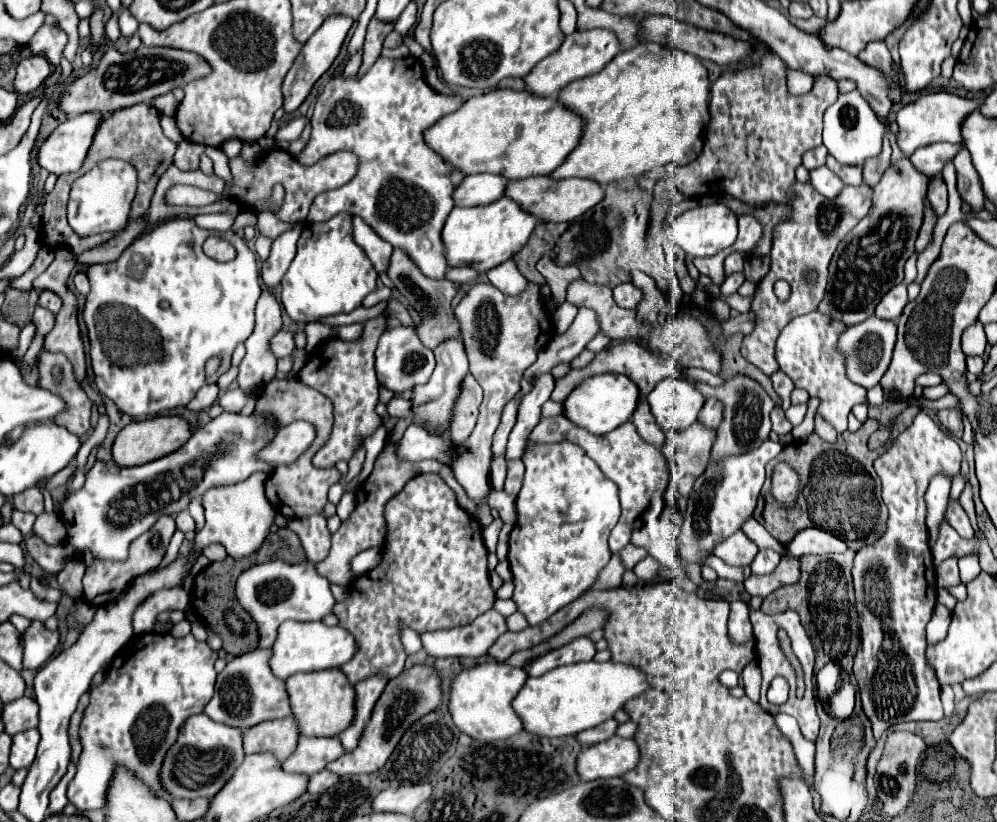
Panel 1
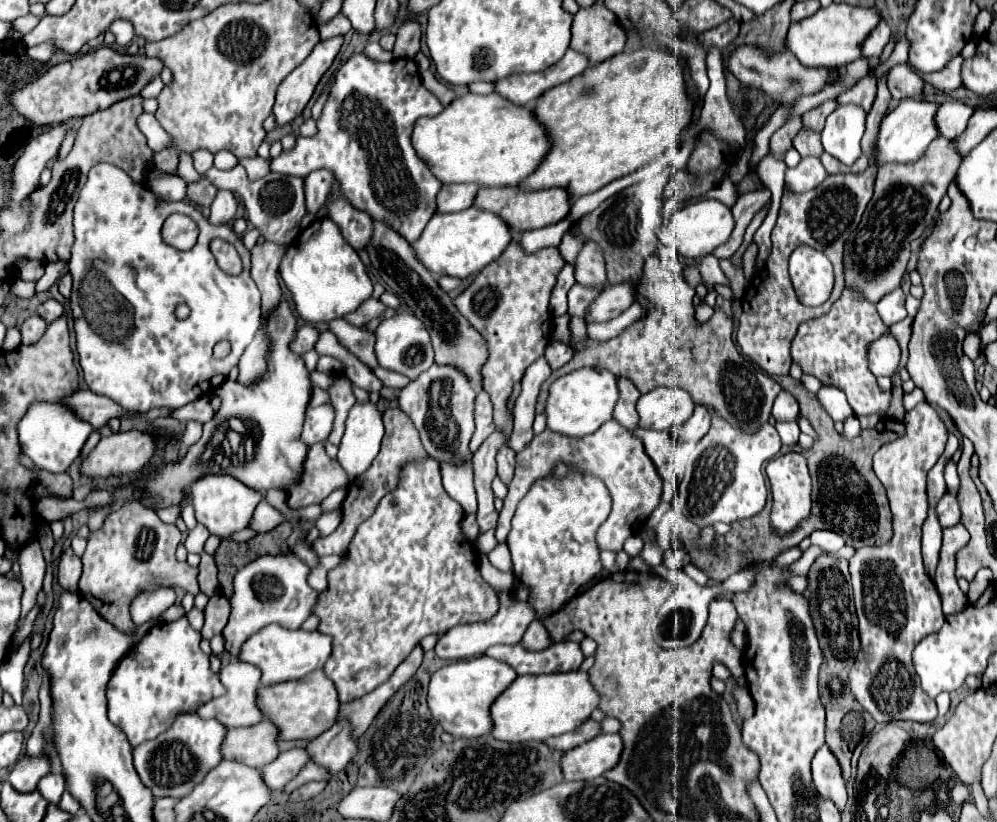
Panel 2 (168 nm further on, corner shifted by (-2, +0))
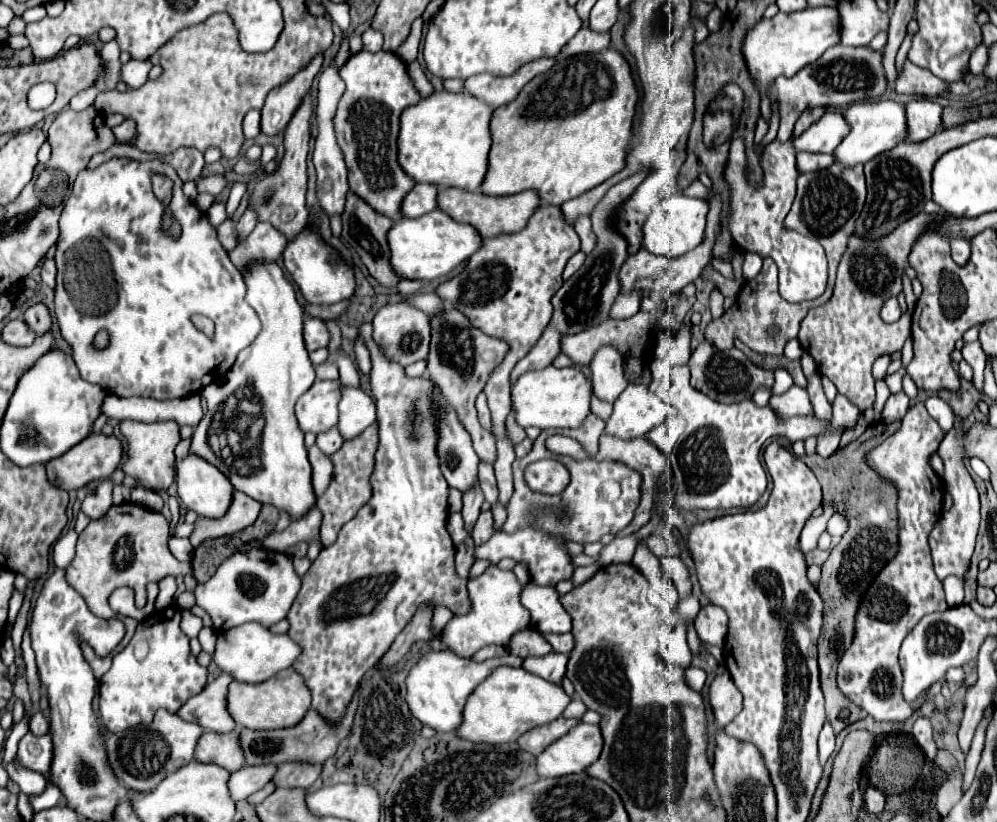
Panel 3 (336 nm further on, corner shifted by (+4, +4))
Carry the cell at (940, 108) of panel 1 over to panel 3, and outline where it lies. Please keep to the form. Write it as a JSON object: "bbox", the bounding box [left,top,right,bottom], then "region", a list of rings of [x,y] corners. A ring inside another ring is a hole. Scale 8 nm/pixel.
{"bbox":[833,100,907,168],"region":[[[891,100],[855,102],[849,108],[845,108],[841,114],[845,116],[845,122],[849,124],[849,134],[833,150],[833,158],[837,164],[841,164],[845,168],[865,164],[867,160],[873,160],[877,154],[887,152],[889,148],[893,148],[901,140],[905,140],[907,124],[905,124],[905,106],[903,104],[891,102]]]}

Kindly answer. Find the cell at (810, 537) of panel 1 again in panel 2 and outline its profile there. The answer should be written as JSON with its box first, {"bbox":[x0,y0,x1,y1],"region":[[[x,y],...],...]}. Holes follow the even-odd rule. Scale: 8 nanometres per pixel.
{"bbox":[809,530,845,554],"region":[[[815,530],[815,532],[811,532],[809,538],[811,538],[811,544],[823,548],[823,552],[827,552],[827,554],[835,554],[845,546],[845,540],[831,530]]]}

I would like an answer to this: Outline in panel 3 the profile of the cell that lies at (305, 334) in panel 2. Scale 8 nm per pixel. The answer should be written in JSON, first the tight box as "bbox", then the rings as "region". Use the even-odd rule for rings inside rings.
{"bbox":[305,318,331,352],"region":[[[307,318],[305,320],[305,344],[307,344],[307,350],[313,352],[317,348],[325,348],[329,346],[329,340],[331,340],[331,334],[325,326],[323,320],[317,320],[317,318]]]}

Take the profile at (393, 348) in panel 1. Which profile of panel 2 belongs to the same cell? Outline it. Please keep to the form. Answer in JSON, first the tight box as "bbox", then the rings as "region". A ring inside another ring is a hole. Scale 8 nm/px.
{"bbox":[375,314,433,380],"region":[[[397,314],[393,318],[385,318],[379,328],[375,330],[377,342],[375,342],[375,356],[381,368],[393,370],[397,374],[407,376],[409,380],[415,380],[419,374],[423,374],[427,368],[433,366],[433,348],[427,330],[423,328],[421,320],[411,314]]]}

